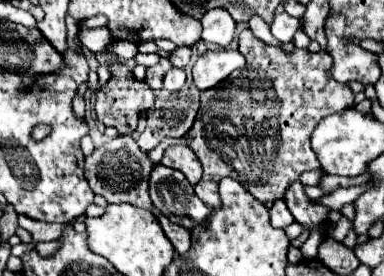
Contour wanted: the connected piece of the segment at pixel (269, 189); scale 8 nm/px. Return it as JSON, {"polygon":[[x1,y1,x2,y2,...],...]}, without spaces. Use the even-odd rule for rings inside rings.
{"polygon":[[247,27,245,31,241,31,239,35,239,51,245,55,247,65,245,69,249,73,255,73,255,81,269,81,269,85,255,85,255,99,259,99,261,103,255,103,255,111,253,107,247,105,247,95,245,101,237,95,237,93,229,93,225,89,213,87,207,91,201,91,201,107,197,113,197,119,193,123,193,127,189,129,189,133,185,133,185,137,179,137,177,143,183,143,187,147,191,147,201,165,203,165,203,177,201,181,195,185,195,193,201,201,205,201,205,205,209,207,219,207,219,193,217,193,217,183,223,177,233,177,239,183,243,183,263,205,271,207,275,199,281,199,287,191,287,187,299,179,299,175,303,171,313,171,319,169,319,161,315,157,315,153,311,151,309,145,309,137,313,133,313,129,317,127,317,123,327,117,329,113,341,113,349,107,353,107,353,91,347,85,341,85,337,81,333,81,331,77,327,77,327,71,331,69,331,57,327,51,319,51,319,53,311,53,307,49,299,49,293,51,293,55,287,55,281,47,273,47,263,43,261,39,257,39,253,35,253,31],[247,109,251,111,251,117,255,121,255,131,253,125,247,127]]}

